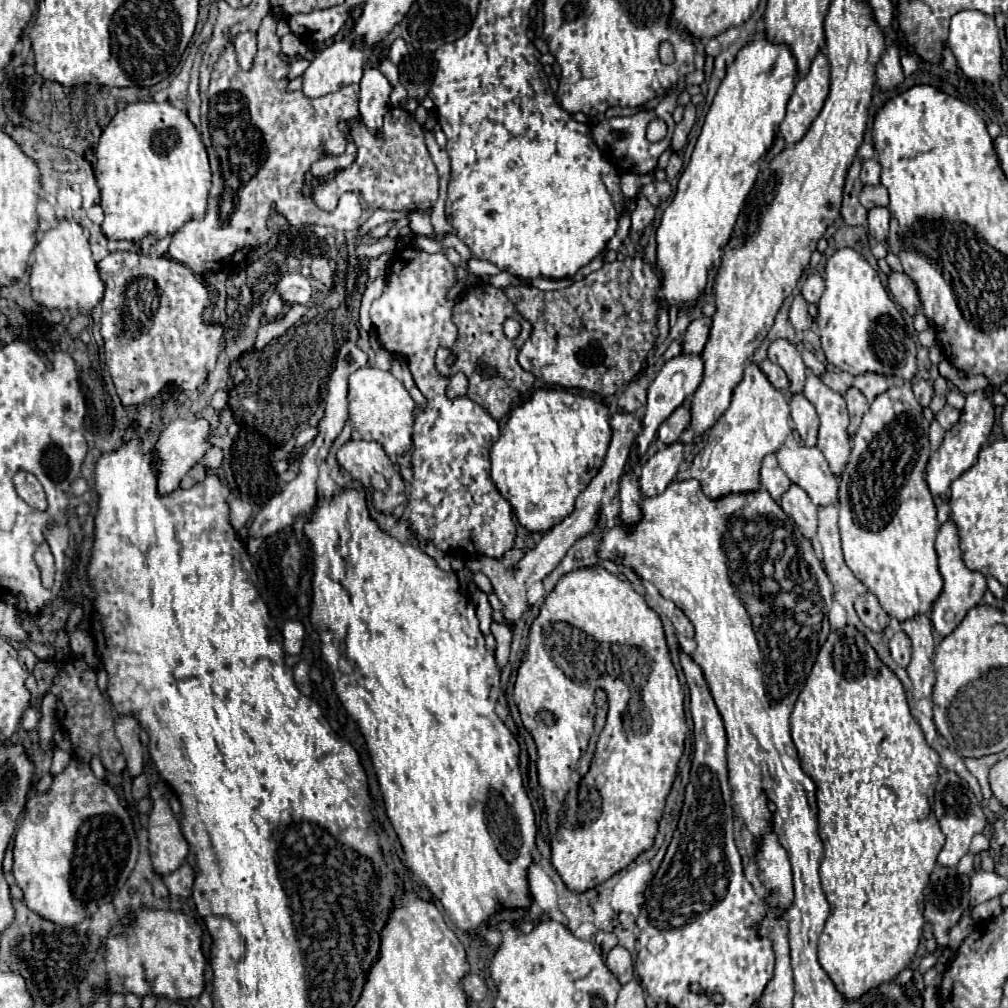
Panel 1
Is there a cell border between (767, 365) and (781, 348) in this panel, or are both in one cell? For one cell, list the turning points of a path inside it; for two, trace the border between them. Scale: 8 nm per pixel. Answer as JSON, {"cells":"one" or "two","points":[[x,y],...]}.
{"cells":"two","points":[[767,358],[770,358],[772,363],[780,365],[788,374],[789,389],[785,392]]}

